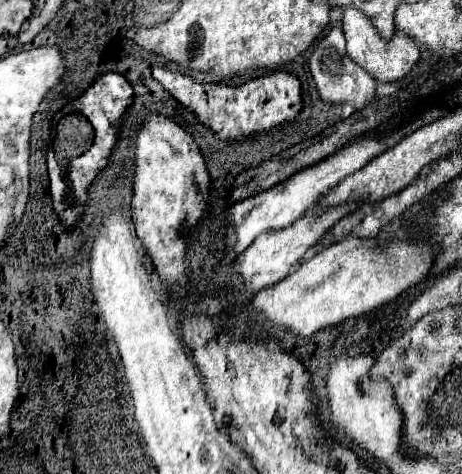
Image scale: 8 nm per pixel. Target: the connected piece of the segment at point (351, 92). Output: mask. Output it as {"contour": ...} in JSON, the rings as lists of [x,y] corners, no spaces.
{"contour":[[[338,24],[332,26],[330,32],[320,42],[316,42],[314,52],[310,56],[310,72],[312,72],[312,78],[318,86],[320,98],[326,102],[348,104],[354,110],[360,110],[376,96],[376,80],[372,76],[368,76],[368,72],[364,72],[358,64],[354,64],[350,60],[350,56],[346,54],[344,32]]]}

